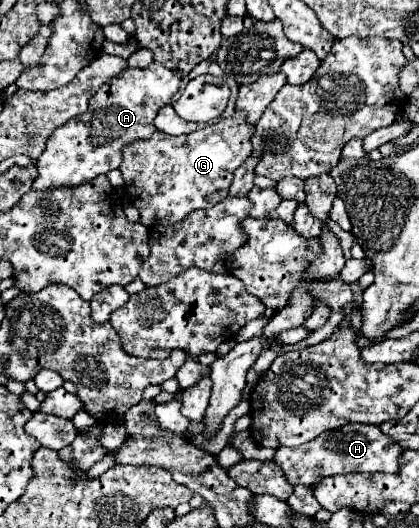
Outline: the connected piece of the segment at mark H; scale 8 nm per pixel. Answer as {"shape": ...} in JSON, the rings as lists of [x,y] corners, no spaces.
{"shape":[[[347,423],[345,427],[325,431],[317,439],[303,443],[299,447],[279,447],[275,461],[285,471],[289,483],[303,483],[315,487],[323,477],[331,475],[345,475],[355,471],[393,473],[399,469],[401,453],[403,449],[399,447],[399,443],[393,443],[393,439],[389,439],[389,435],[381,431],[381,427],[365,423]]]}

